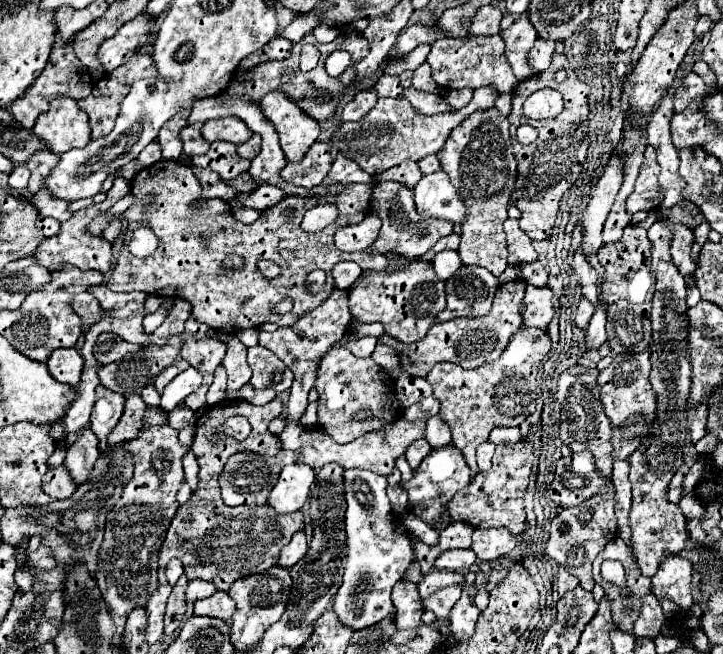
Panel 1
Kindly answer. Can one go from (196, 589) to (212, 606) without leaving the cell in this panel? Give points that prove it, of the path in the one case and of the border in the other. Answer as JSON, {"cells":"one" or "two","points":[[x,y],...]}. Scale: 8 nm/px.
{"cells":"two","points":[[194,605],[197,601],[200,601],[201,599],[211,597],[211,595],[214,595],[218,590]]}

